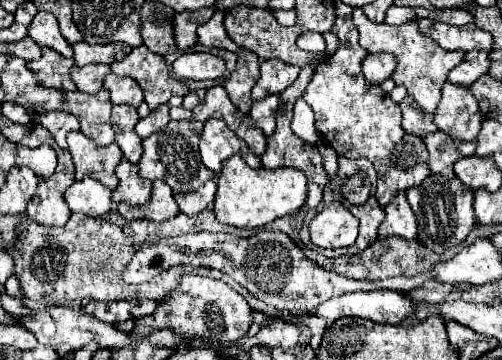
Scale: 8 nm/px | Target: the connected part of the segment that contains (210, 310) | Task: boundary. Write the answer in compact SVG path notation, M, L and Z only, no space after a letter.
M187 274L181 278L179 288L171 292L163 302L157 304L157 310L153 316L145 316L137 320L133 328L133 336L145 338L155 330L169 328L181 338L197 336L197 338L215 340L221 344L231 344L247 334L251 322L253 322L251 308L241 294L237 294L233 288L229 288L221 280L213 280L213 278L203 280L201 276Z

